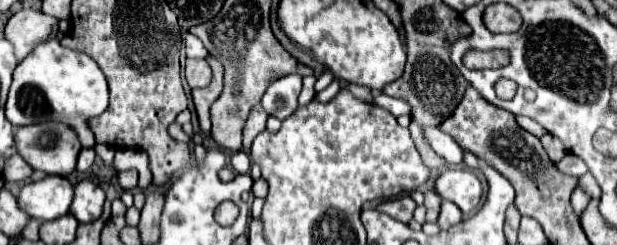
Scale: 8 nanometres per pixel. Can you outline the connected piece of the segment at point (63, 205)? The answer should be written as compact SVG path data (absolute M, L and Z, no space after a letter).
M46 176L40 182L26 184L20 190L18 204L20 204L20 208L30 218L36 218L40 222L46 222L46 220L56 220L58 216L66 216L68 210L70 210L70 204L72 204L72 196L74 196L74 188L72 188L72 184L66 178L62 178L62 176Z

